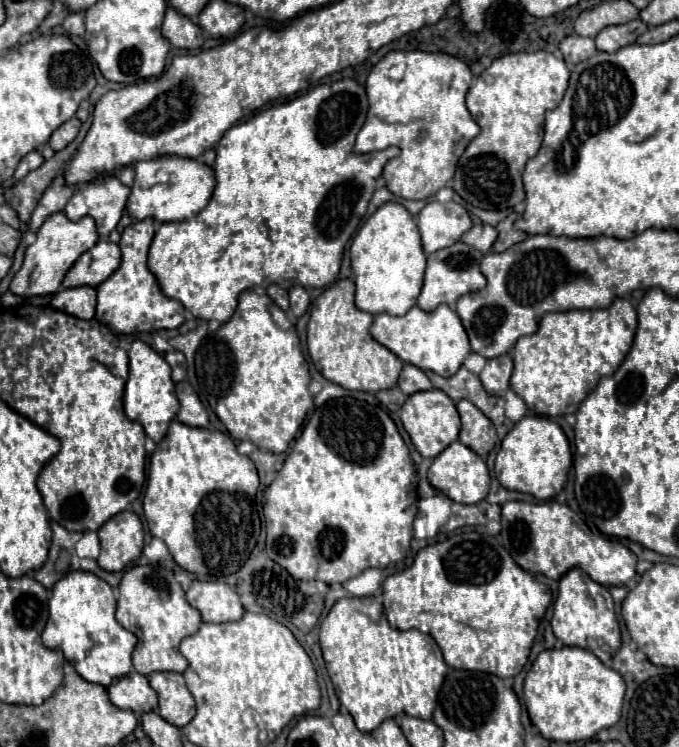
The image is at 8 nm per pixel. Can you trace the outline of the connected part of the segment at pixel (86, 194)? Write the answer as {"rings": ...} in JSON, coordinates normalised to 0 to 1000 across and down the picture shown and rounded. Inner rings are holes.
{"rings":[[[172,236],[146,238],[128,249],[119,249],[96,276],[96,289],[108,297],[122,289],[134,289],[143,300],[143,313],[158,319],[178,295],[190,252],[181,249]]]}

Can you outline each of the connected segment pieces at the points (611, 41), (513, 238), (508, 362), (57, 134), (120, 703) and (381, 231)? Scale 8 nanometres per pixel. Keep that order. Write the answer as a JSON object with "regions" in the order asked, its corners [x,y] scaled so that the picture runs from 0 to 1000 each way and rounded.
{"regions":[[[[929,27],[923,32],[912,32],[912,35],[897,35],[891,40],[885,40],[876,51],[879,67],[888,70],[909,70],[912,64],[932,59],[938,54],[938,48],[944,48],[953,40],[953,32],[938,27]]],[[[758,286],[747,289],[741,297],[732,300],[735,319],[732,319],[732,324],[726,327],[726,332],[723,332],[726,337],[741,337],[741,335],[753,332],[756,327],[761,327],[764,321],[773,321],[773,319],[776,319],[773,311],[764,311],[764,308],[756,305],[756,297],[758,297]]],[[[741,474],[741,477],[717,482],[705,506],[708,506],[711,519],[717,522],[717,527],[744,530],[744,525],[750,522],[753,498],[756,498],[756,482],[753,482],[750,474]]],[[[105,158],[105,161],[99,161],[96,166],[90,166],[90,169],[75,179],[75,187],[72,187],[75,198],[78,198],[78,201],[93,201],[93,198],[113,182],[116,171],[119,171],[119,161],[116,161],[116,158]]],[[[193,900],[181,908],[166,910],[158,926],[161,926],[161,937],[178,950],[193,950],[199,956],[231,950],[228,924],[219,918],[216,905],[205,900]]],[[[570,270],[529,305],[517,324],[517,361],[523,367],[523,410],[549,423],[576,420],[594,423],[605,410],[614,407],[623,367],[626,367],[626,337],[620,316],[608,289],[585,270]]]]}

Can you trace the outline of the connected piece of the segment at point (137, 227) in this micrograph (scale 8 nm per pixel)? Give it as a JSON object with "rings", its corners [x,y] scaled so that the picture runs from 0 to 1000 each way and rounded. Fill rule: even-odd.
{"rings":[[[208,295],[184,305],[178,313],[178,356],[143,383],[143,420],[140,428],[158,434],[172,447],[202,447],[225,442],[258,442],[272,428],[272,412],[252,399],[243,399],[234,388],[228,369],[216,359],[216,337],[225,321],[225,295]]]}

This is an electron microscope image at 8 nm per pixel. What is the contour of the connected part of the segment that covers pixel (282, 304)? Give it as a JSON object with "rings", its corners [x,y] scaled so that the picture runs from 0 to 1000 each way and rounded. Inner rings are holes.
{"rings":[[[399,380],[396,386],[393,386],[393,396],[411,410],[411,412],[417,412],[420,418],[426,415],[426,399],[423,399],[423,388],[417,388],[414,383],[408,383],[408,380]]]}

